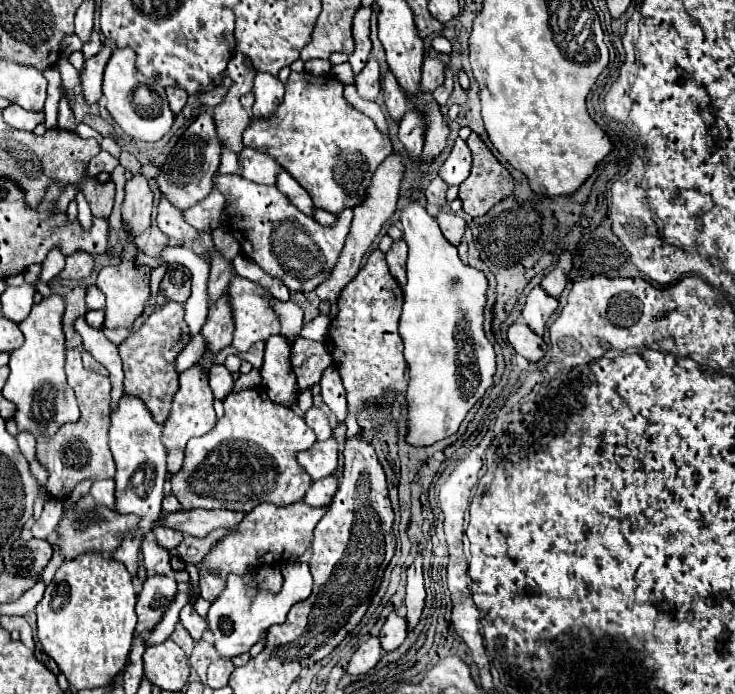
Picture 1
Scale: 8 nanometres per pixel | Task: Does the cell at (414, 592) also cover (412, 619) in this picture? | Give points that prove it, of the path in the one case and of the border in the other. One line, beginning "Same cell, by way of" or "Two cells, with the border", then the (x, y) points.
Same cell, by way of (412, 606)

